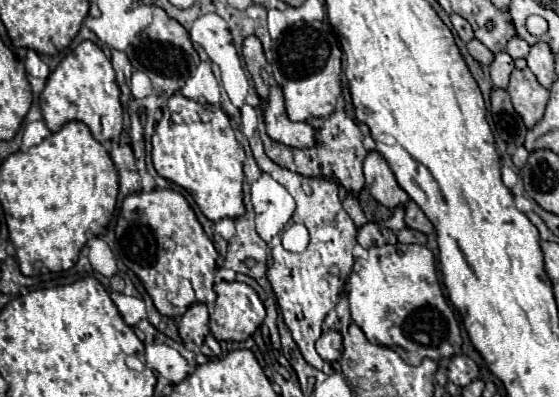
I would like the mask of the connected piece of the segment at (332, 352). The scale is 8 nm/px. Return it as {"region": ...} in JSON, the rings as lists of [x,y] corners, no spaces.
{"region":[[[326,330],[320,340],[316,342],[316,350],[318,354],[326,360],[326,362],[336,362],[342,356],[342,336],[336,330]]]}

